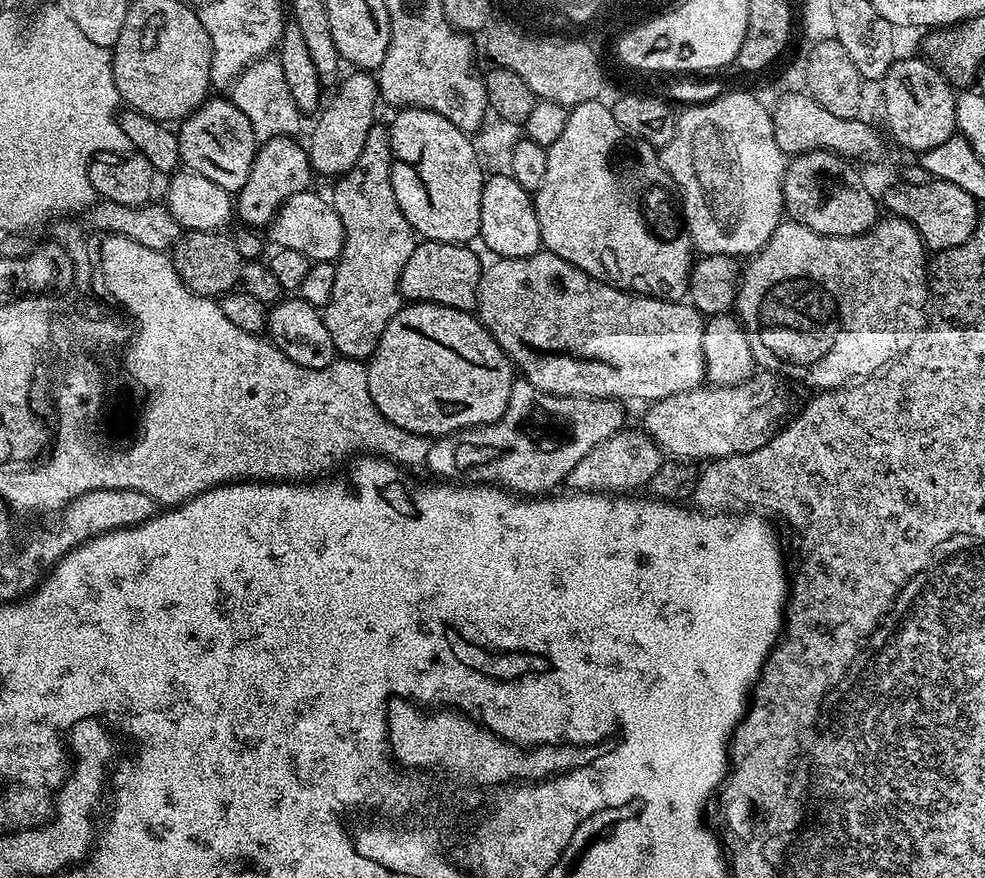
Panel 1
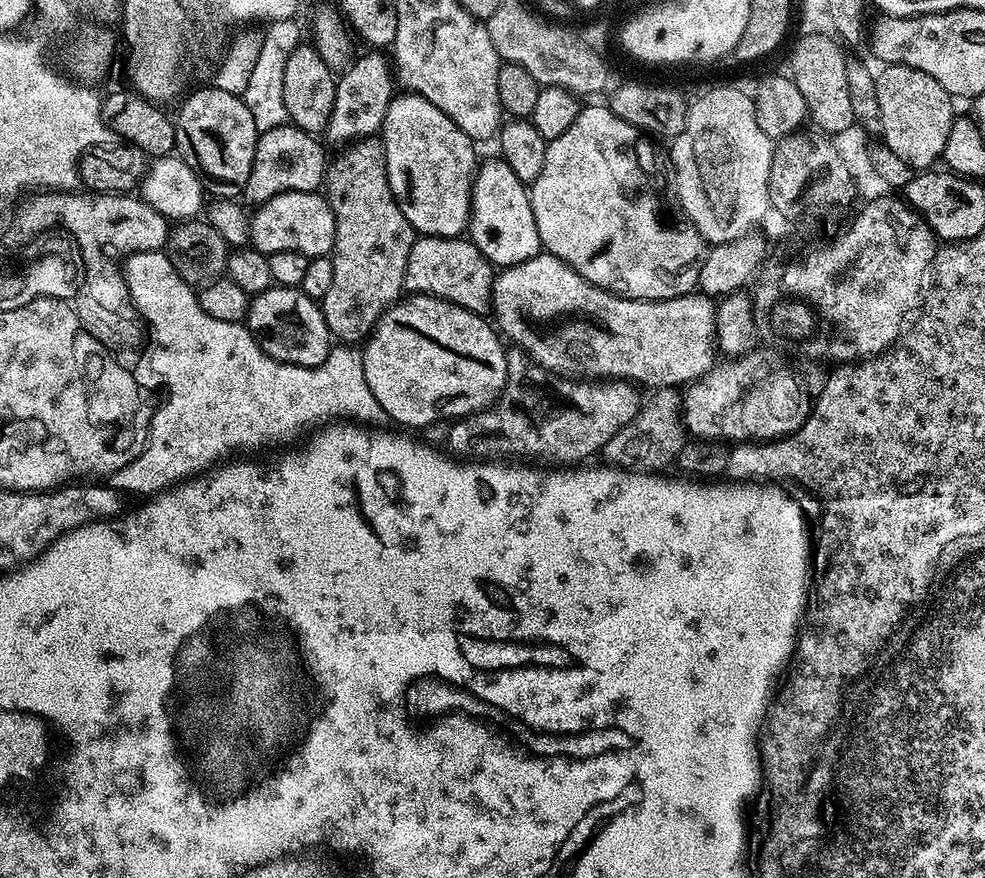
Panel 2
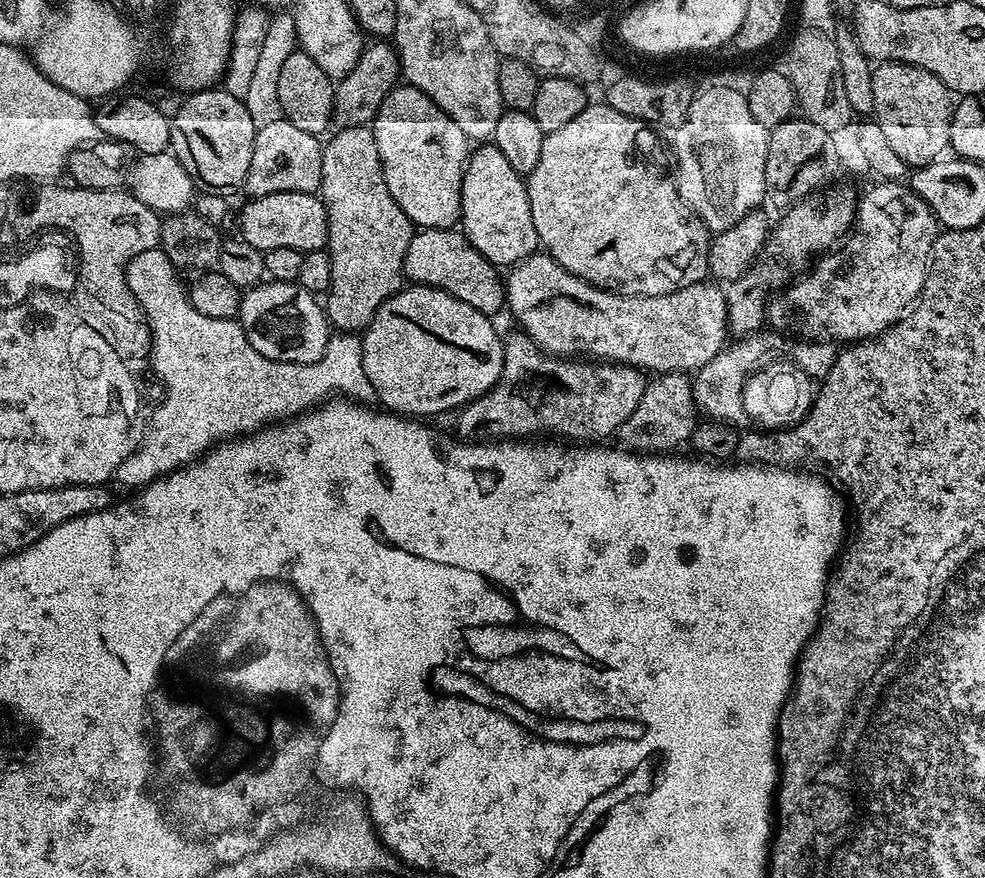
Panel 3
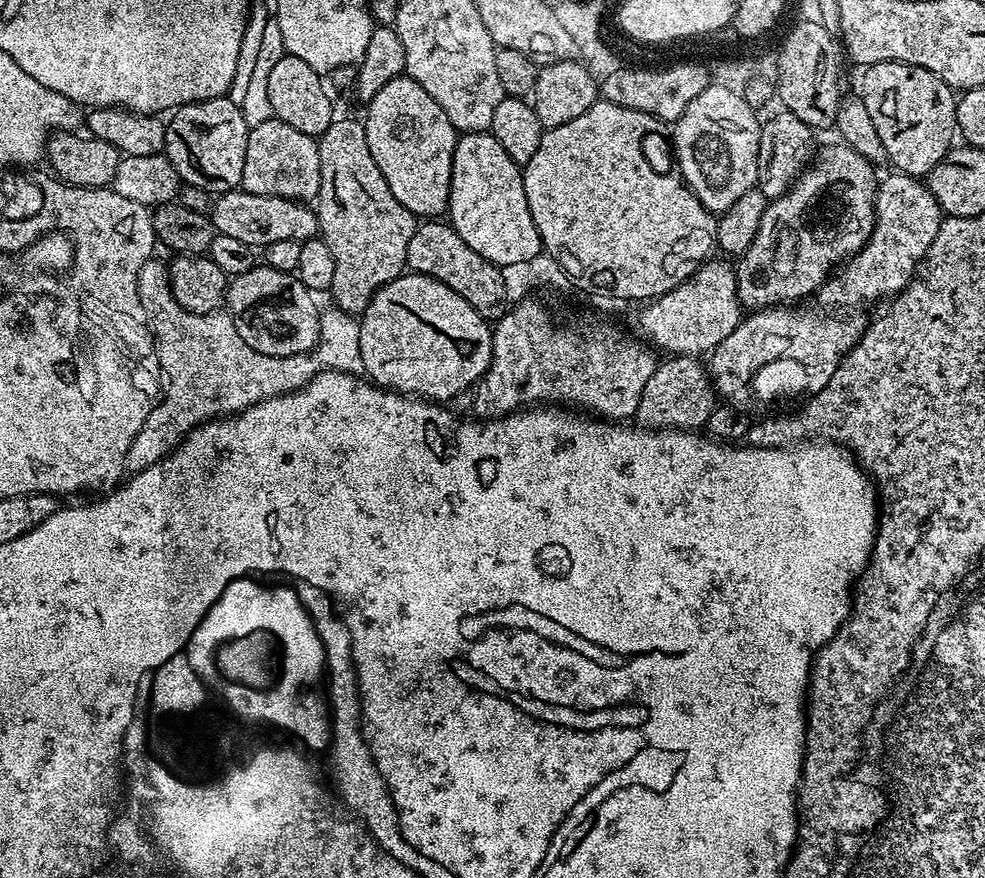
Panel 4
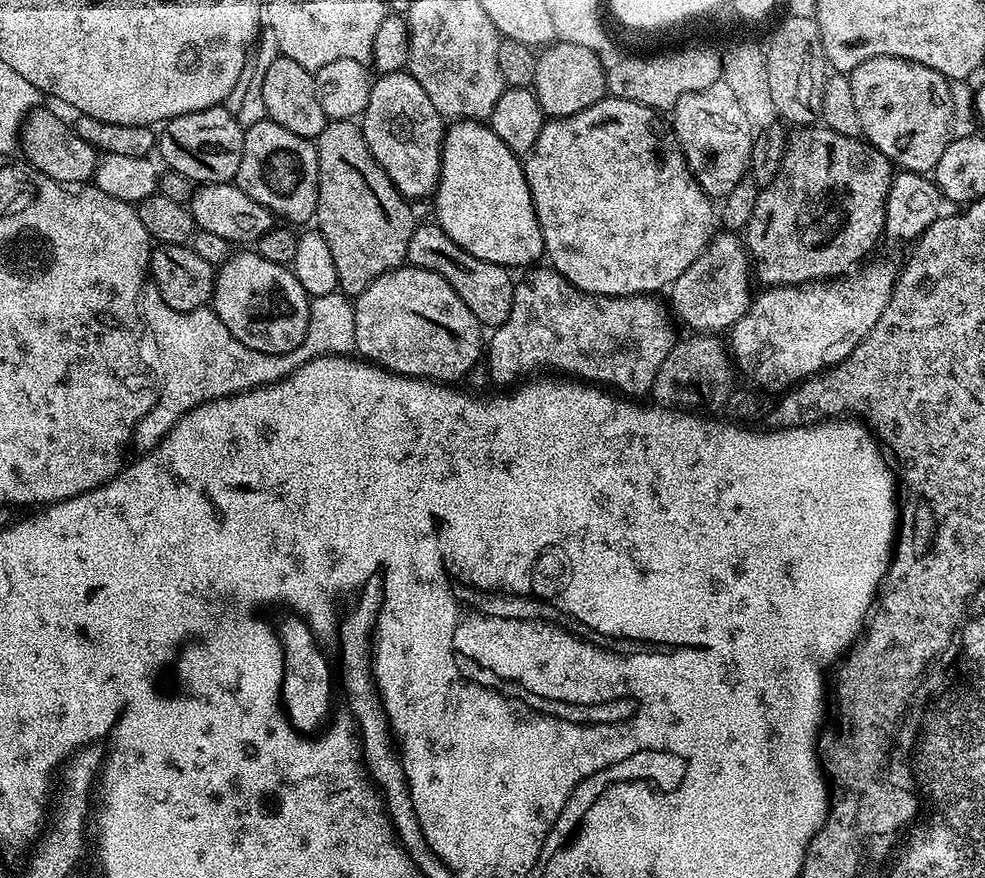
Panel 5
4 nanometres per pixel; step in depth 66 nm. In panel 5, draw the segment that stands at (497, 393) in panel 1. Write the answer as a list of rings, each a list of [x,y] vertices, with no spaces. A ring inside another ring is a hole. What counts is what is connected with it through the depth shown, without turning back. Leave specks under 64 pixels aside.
[[[401,266],[374,278],[374,282],[370,282],[370,286],[366,286],[366,290],[362,290],[362,294],[358,294],[354,298],[354,342],[356,343],[356,352],[363,359],[367,360],[369,364],[376,364],[380,368],[386,369],[387,372],[397,372],[400,376],[417,376],[420,380],[460,382],[456,380],[462,379],[479,360],[481,363],[482,353],[486,348],[486,332],[478,322],[478,318],[474,318],[470,306],[466,306],[466,302],[462,302],[462,298],[458,298],[458,294],[454,294],[454,286],[450,286],[450,282],[446,282],[446,278],[425,268]]]

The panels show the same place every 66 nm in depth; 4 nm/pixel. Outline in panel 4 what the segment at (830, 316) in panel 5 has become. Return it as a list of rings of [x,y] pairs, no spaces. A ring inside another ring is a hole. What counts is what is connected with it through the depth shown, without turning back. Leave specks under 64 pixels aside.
[[[773,306],[752,310],[741,319],[741,322],[727,338],[722,338],[722,342],[717,348],[713,348],[710,353],[710,375],[712,386],[725,401],[732,402],[739,392],[747,393],[751,378],[748,372],[753,372],[756,364],[764,364],[764,360],[772,360],[772,356],[800,356],[800,360],[836,360],[836,356],[847,356],[848,351],[860,340],[860,335],[864,333],[865,321],[860,320],[827,320],[824,316],[819,316],[816,312],[807,312],[804,306]]]

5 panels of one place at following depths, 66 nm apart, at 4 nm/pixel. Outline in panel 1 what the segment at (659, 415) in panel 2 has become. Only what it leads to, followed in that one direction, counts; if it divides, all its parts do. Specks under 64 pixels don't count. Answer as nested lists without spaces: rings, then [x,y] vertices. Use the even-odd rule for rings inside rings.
[[[643,431],[615,432],[606,442],[594,446],[574,470],[570,470],[566,481],[569,489],[578,492],[602,492],[605,494],[628,494],[633,490],[643,489],[657,474],[661,463],[662,453],[659,446],[652,441],[651,436]]]

